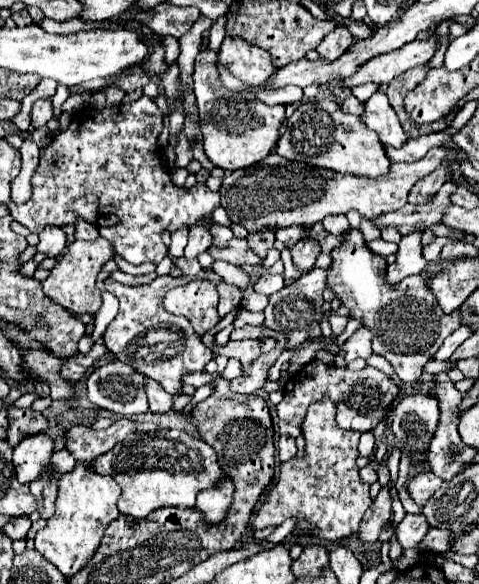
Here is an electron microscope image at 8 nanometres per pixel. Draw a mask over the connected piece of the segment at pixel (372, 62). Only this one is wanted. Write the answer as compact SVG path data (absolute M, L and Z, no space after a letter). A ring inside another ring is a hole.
M431 35L431 39L415 39L411 43L405 43L405 47L399 47L397 51L377 55L377 59L369 59L363 67L359 67L351 79L343 79L343 89L353 89L363 83L389 83L395 77L403 75L407 69L425 65L437 51L439 39L437 35Z

